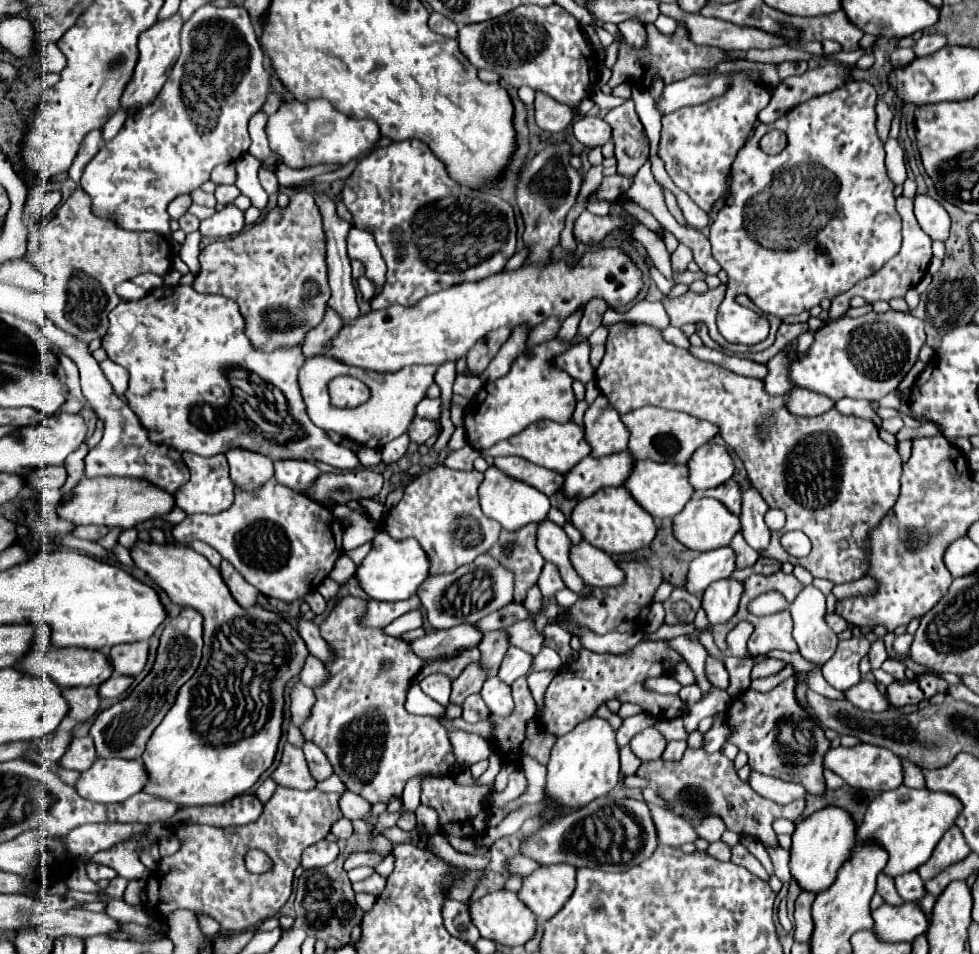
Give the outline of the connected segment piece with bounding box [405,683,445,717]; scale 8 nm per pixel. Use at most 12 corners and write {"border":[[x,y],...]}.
{"border":[[411,685],[405,709],[413,715],[445,713],[445,707],[429,699],[419,685]]}

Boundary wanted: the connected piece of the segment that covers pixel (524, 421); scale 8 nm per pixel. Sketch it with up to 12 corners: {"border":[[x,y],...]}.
{"border":[[553,339],[523,351],[465,407],[473,449],[535,421],[567,423],[573,377]]}

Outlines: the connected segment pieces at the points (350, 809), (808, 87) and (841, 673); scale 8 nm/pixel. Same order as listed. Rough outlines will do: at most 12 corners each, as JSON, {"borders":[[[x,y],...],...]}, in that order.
{"borders":[[[343,791],[339,797],[339,807],[343,817],[361,819],[371,811],[371,805]],[[827,63],[783,79],[759,123],[841,87],[849,67]],[[865,637],[839,641],[821,667],[837,691],[859,683],[859,661],[867,655]]]}

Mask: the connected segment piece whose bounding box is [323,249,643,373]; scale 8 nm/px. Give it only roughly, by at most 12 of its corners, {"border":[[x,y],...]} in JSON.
{"border":[[619,249],[525,265],[369,311],[323,355],[377,373],[465,357],[483,335],[591,297],[637,297]]}

